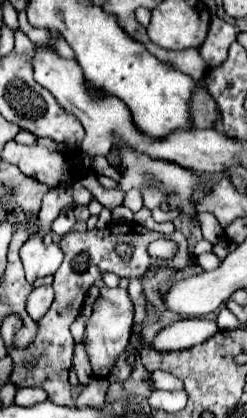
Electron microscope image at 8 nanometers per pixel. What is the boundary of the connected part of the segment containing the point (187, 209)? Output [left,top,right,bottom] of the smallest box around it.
[113,140,201,216]

